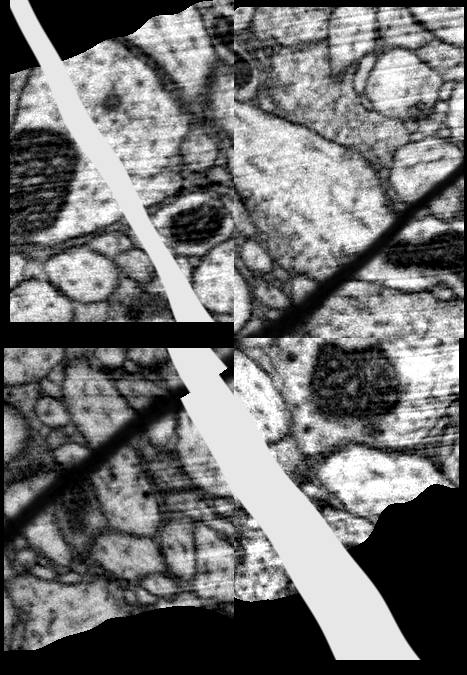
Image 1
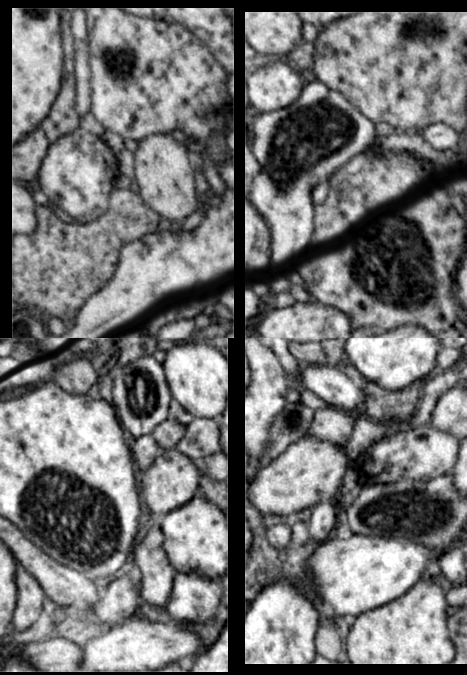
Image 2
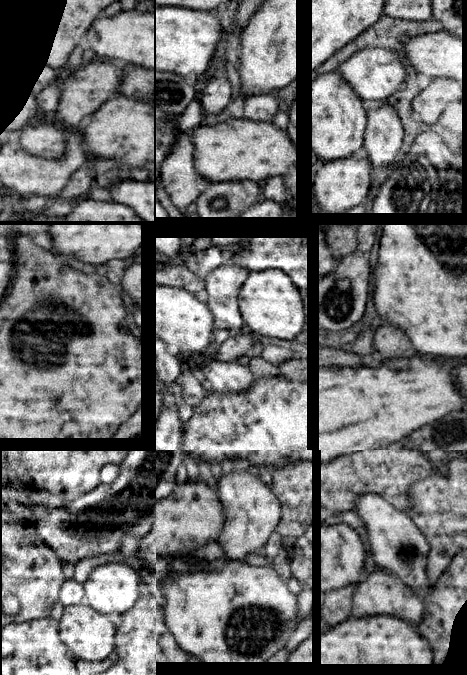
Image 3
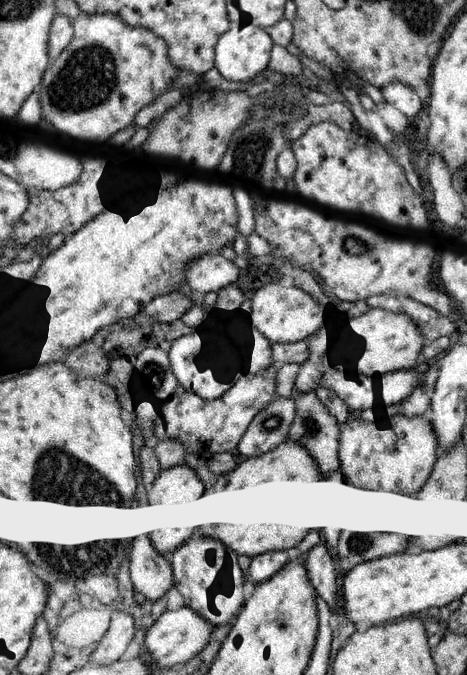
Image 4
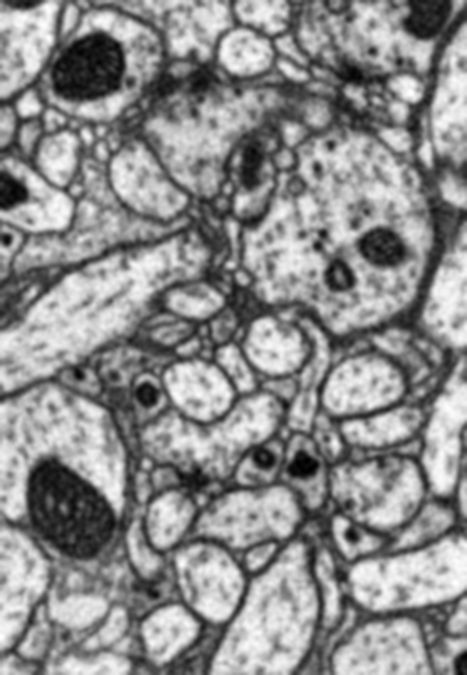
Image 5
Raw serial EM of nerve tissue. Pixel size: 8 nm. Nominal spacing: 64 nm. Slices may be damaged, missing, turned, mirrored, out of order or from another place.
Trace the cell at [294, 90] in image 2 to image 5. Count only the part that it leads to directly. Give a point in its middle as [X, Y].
[242, 53]

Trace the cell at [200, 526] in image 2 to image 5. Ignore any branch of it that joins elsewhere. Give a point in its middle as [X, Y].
[212, 585]

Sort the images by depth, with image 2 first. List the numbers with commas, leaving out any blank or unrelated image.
2, 1, 3, 4, 5

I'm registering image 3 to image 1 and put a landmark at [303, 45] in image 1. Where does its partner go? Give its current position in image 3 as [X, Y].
[422, 497]

